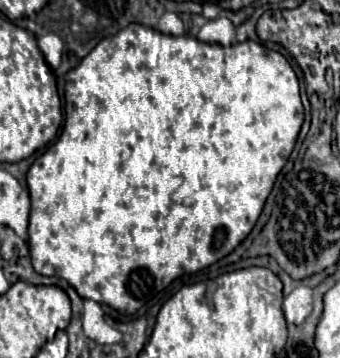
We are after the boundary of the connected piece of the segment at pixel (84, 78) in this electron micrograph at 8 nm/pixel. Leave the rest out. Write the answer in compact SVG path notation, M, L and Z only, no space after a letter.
M128 24L116 36L102 40L76 68L66 74L66 82L64 130L60 138L44 154L40 154L28 170L28 190L32 200L28 244L32 266L38 274L68 280L68 284L72 284L82 298L106 304L122 314L134 314L144 304L144 298L150 300L174 278L198 272L228 256L252 232L264 202L272 192L274 180L284 168L304 122L300 84L288 60L280 52L268 50L258 42L248 40L230 48L222 48L204 44L188 34L162 34L144 24Z

